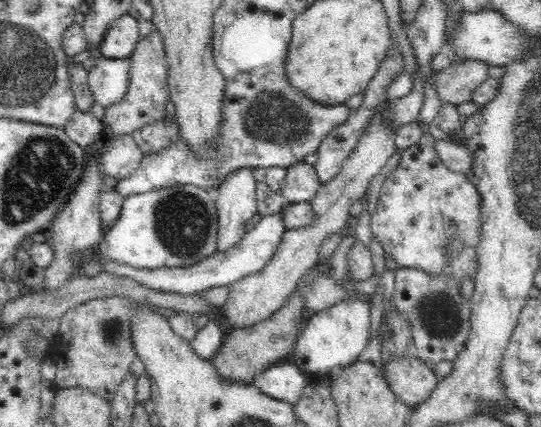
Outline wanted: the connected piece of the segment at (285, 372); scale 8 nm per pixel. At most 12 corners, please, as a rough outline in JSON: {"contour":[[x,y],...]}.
{"contour":[[277,362],[252,380],[266,396],[291,405],[307,385],[296,363]]}

